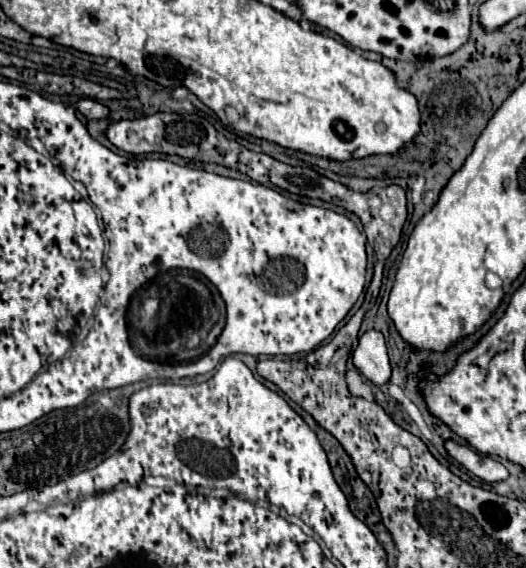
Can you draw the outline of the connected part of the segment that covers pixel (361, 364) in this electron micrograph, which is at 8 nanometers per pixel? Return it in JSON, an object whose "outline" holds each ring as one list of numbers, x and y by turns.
{"outline":[[367,330,359,338,359,346,353,352,353,364,373,384,387,384,391,378,391,364,387,356,385,338,377,330]]}

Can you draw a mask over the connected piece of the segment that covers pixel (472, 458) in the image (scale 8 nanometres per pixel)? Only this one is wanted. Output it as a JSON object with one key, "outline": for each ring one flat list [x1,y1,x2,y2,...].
{"outline":[[445,440,445,450,451,458,455,458,461,466,465,466,471,474,475,474,483,482,493,484,493,482,501,482,509,476,507,468,501,462,497,462,491,456,479,454,479,452,471,450,469,446,463,446,455,440]]}

